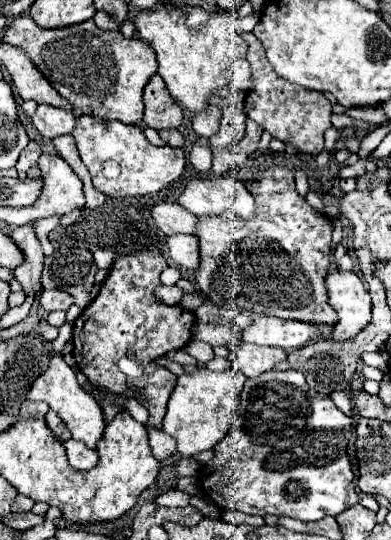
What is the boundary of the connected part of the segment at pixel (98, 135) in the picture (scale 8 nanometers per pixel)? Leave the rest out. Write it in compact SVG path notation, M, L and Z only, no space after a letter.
M80 116L72 136L94 186L106 196L146 196L158 192L178 180L186 166L186 152L182 148L152 146L142 130L132 124Z

